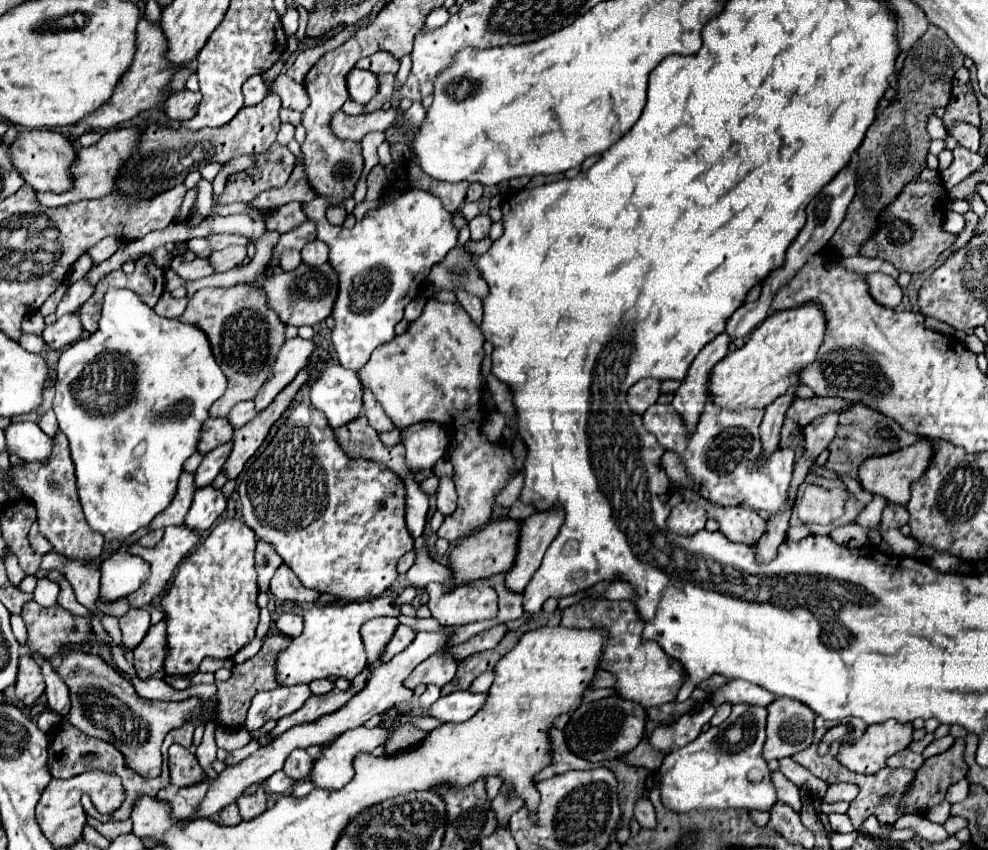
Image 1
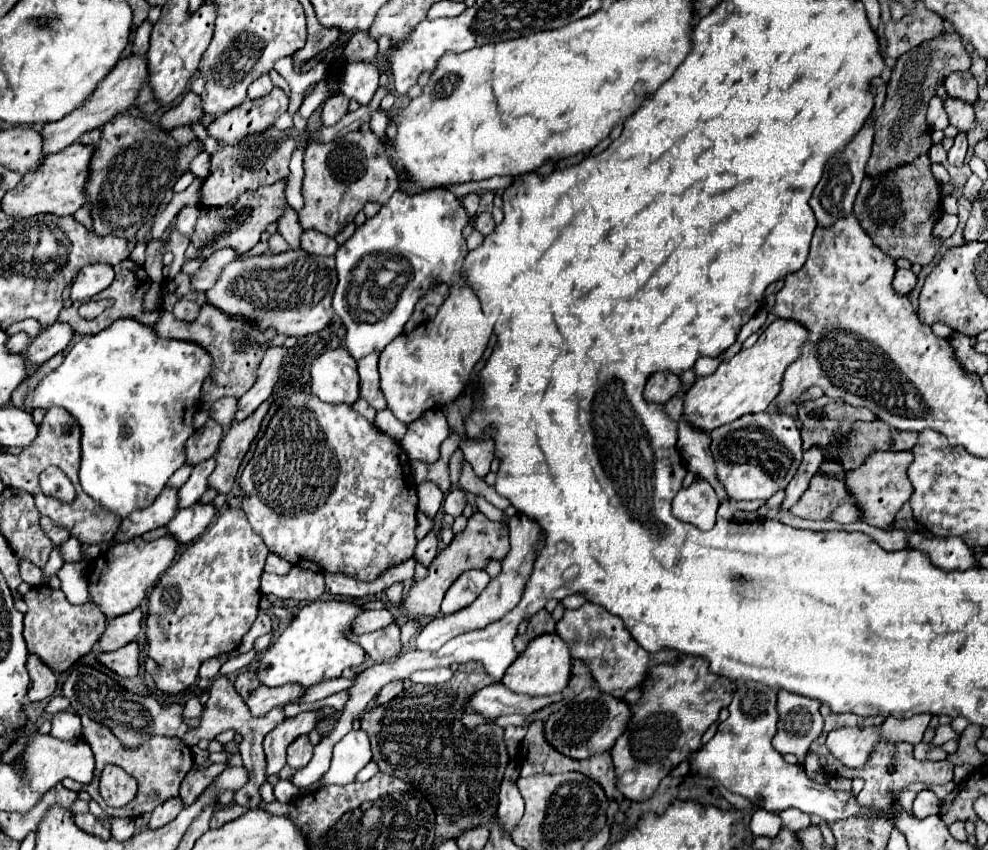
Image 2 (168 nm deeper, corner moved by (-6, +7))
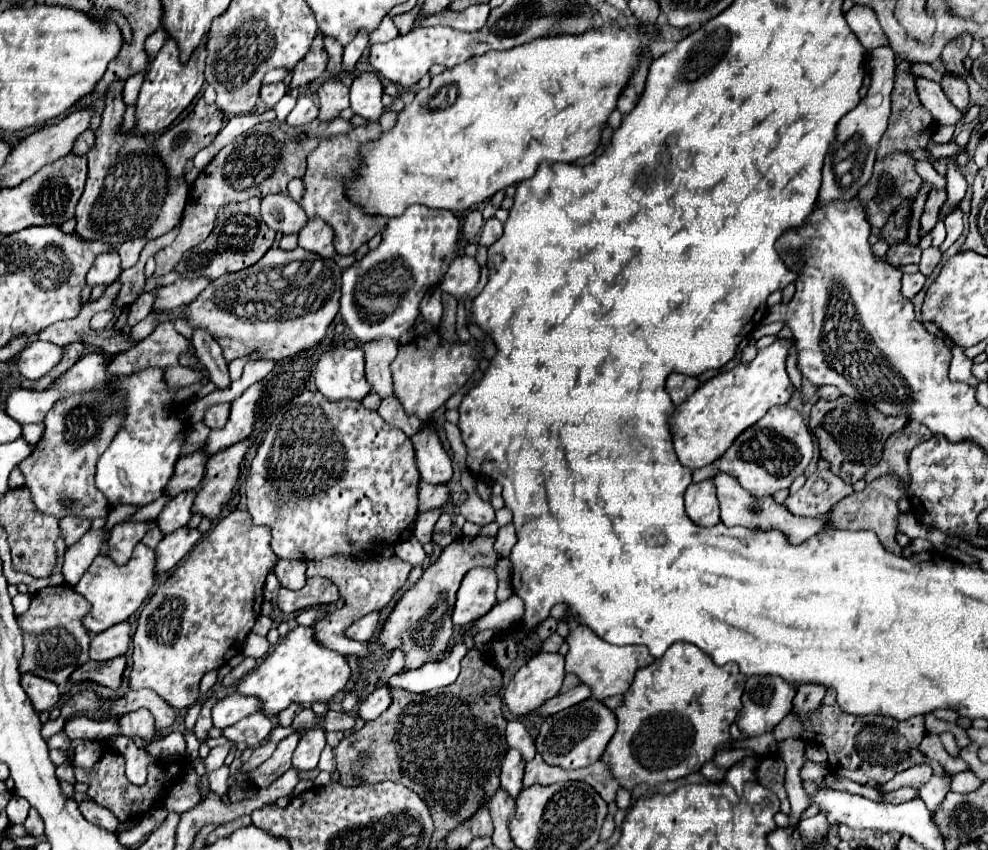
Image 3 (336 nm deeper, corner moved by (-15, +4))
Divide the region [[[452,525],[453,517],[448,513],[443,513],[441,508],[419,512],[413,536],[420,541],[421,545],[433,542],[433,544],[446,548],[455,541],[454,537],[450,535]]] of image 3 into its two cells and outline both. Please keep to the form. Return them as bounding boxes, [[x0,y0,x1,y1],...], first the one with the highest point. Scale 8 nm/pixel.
[[413,508,442,545],[433,513,455,548]]

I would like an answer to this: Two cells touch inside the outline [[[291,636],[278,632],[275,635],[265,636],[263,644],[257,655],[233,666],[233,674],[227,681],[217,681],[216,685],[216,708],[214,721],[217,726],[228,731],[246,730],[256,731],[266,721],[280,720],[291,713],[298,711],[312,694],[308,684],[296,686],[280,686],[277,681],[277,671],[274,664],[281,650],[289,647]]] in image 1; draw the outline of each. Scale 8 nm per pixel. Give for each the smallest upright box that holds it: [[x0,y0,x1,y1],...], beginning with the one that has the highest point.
[[214,632,293,731],[246,684,311,731]]

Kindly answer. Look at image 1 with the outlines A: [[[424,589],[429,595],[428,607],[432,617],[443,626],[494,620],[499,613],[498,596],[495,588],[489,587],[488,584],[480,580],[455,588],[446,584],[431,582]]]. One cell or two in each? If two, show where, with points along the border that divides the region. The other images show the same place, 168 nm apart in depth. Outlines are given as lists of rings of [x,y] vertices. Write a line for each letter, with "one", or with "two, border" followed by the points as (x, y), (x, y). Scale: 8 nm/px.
A: one

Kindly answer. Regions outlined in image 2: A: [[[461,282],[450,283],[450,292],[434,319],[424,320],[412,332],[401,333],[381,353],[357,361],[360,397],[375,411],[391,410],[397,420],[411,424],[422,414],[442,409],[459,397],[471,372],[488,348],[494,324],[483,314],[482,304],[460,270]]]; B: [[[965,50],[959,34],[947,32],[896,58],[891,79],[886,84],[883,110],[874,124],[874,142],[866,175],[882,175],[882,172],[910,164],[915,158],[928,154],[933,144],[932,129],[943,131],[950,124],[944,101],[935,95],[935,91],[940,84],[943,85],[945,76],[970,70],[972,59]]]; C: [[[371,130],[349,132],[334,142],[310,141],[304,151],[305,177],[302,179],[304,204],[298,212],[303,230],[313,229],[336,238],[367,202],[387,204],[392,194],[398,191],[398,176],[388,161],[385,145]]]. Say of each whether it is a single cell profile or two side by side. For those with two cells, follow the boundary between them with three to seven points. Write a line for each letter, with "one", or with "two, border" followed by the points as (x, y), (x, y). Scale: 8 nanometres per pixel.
A: two, border (380, 353), (377, 363), (379, 389), (387, 407)
B: two, border (934, 95), (928, 100), (925, 113), (925, 119), (931, 129)
C: one

